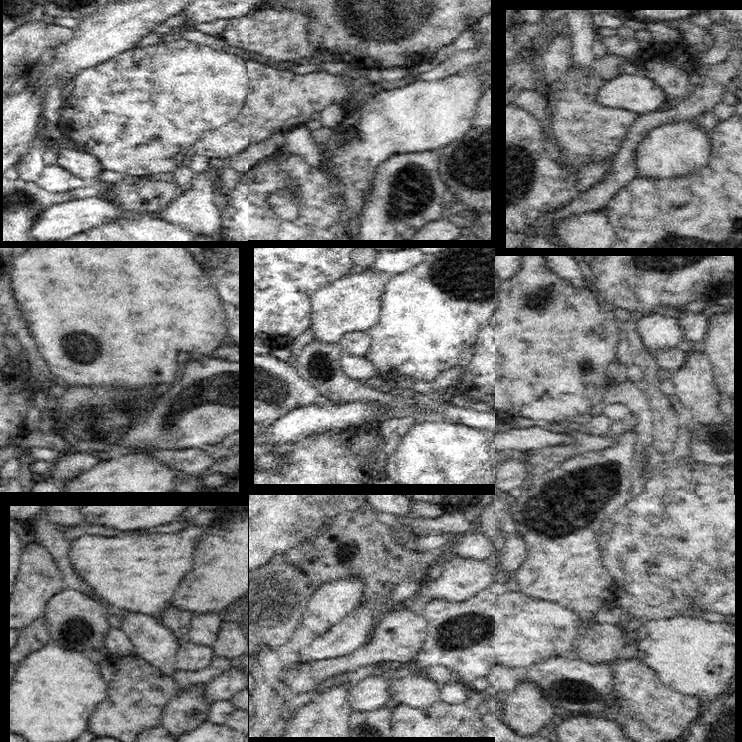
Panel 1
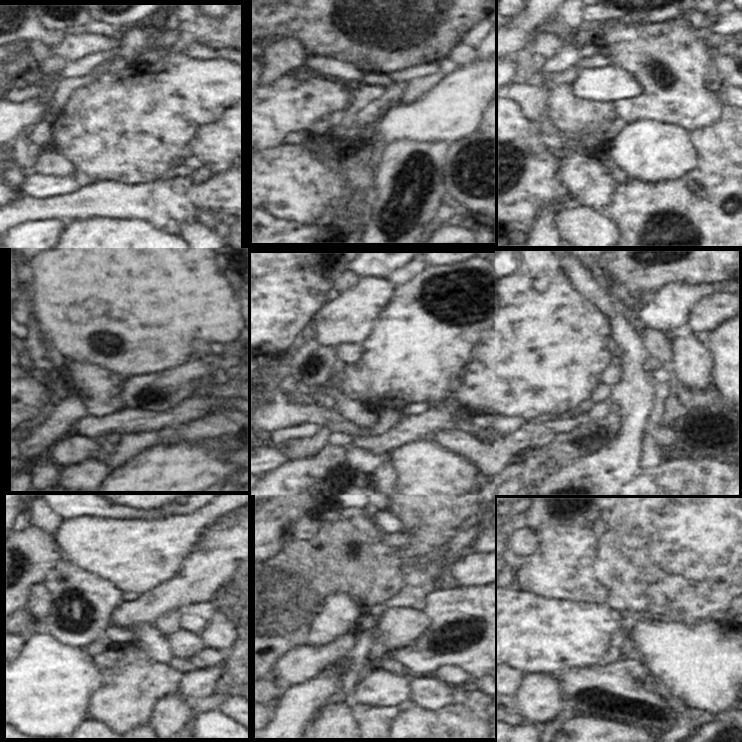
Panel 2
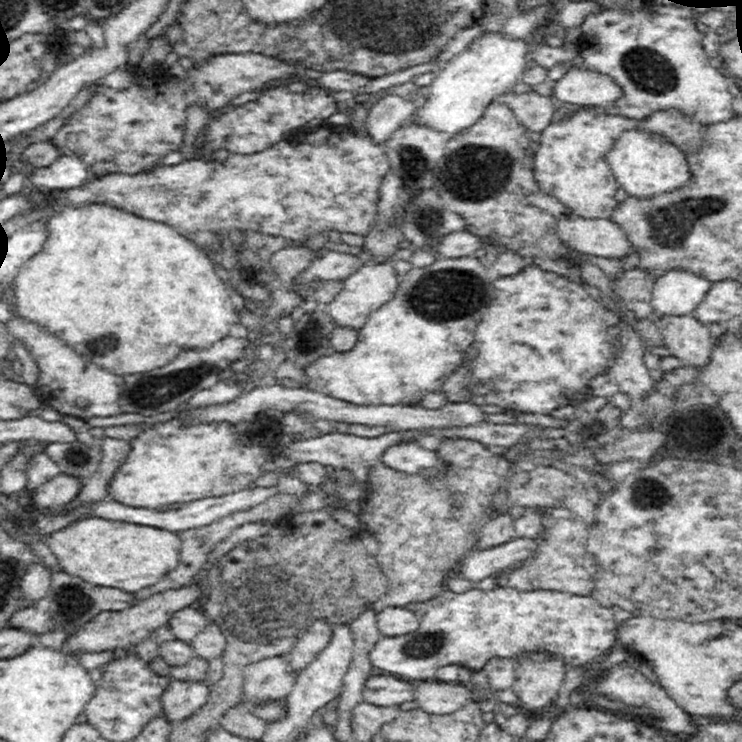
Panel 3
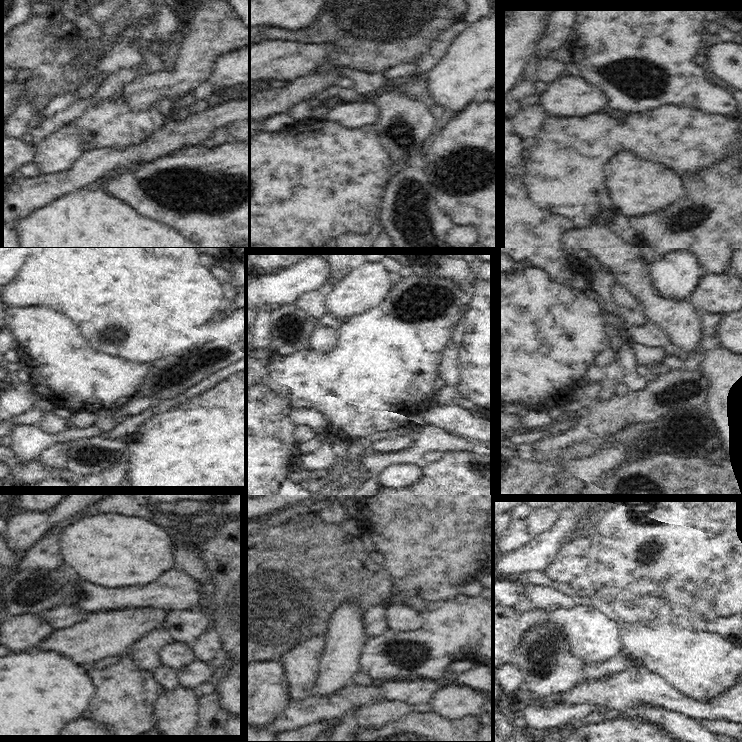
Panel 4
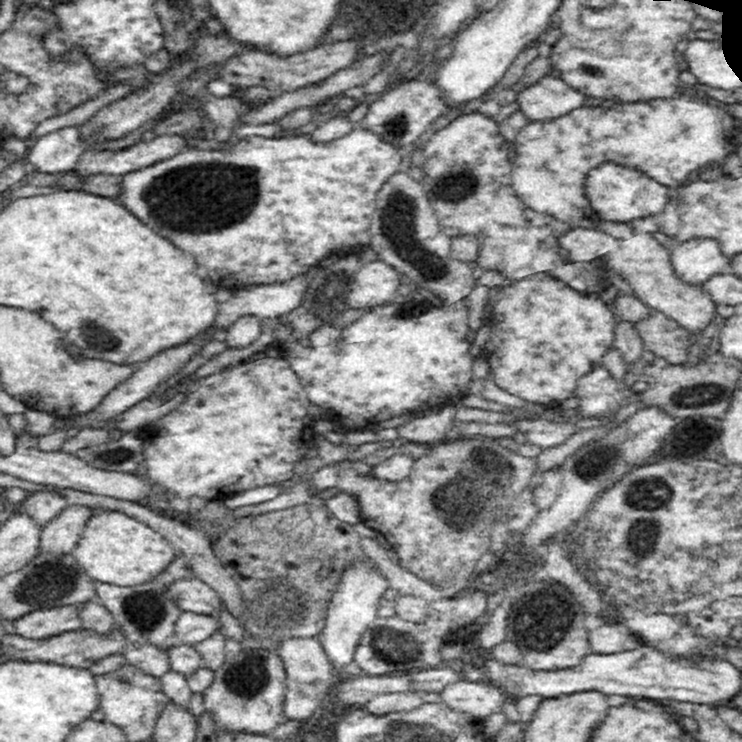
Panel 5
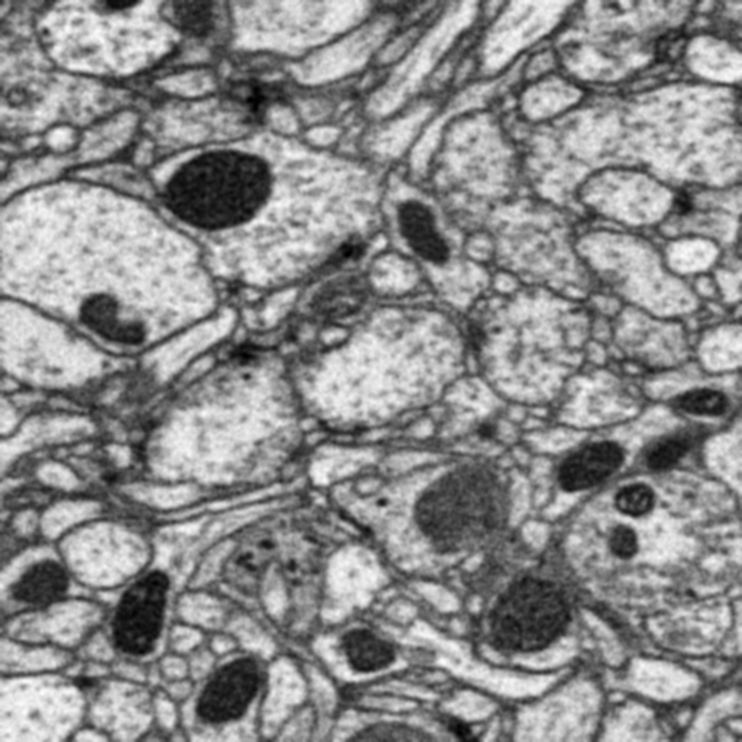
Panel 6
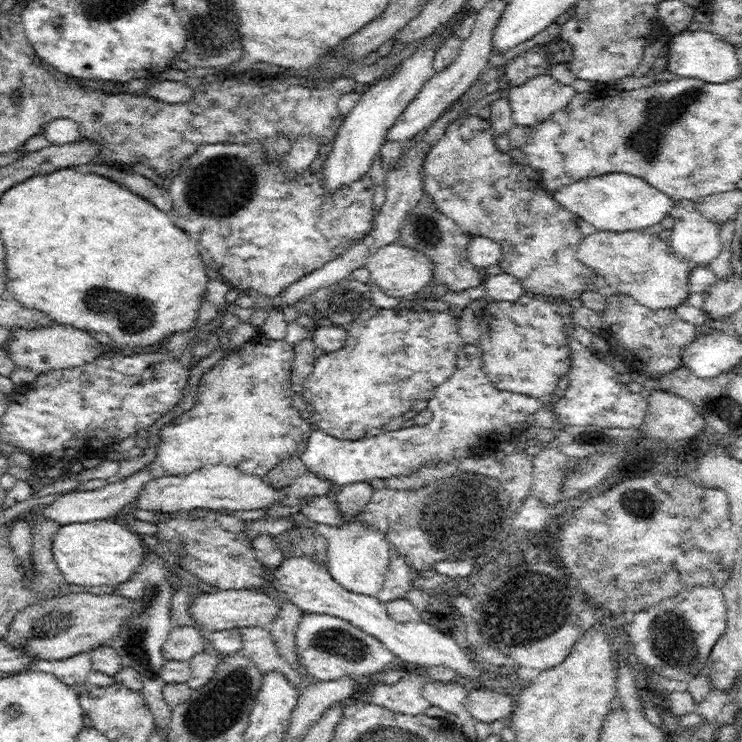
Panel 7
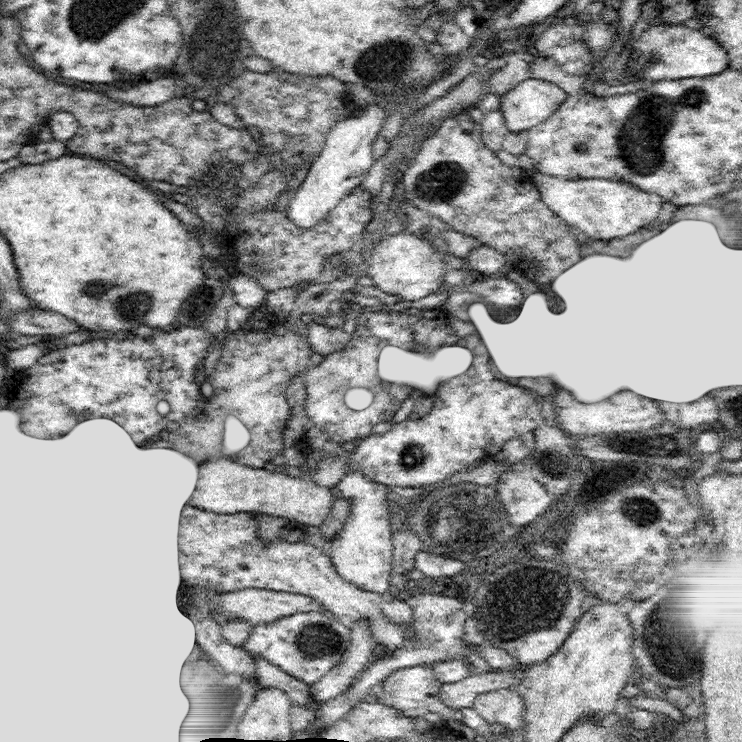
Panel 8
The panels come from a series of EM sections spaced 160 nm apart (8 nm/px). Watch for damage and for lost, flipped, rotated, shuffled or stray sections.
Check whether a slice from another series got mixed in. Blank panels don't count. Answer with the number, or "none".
none

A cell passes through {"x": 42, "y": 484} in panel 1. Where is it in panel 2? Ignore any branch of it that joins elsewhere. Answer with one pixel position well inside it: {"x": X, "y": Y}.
{"x": 66, "y": 503}

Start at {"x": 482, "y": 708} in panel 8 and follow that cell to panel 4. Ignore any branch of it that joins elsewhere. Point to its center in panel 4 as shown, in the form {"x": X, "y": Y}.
{"x": 455, "y": 702}

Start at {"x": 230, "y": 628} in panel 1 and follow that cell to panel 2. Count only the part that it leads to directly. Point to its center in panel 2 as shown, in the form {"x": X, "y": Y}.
{"x": 221, "y": 633}

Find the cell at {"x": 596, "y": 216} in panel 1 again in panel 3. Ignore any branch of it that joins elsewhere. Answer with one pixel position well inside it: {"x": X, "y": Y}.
{"x": 599, "y": 237}

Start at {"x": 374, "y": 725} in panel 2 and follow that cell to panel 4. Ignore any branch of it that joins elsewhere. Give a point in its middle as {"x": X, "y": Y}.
{"x": 377, "y": 716}

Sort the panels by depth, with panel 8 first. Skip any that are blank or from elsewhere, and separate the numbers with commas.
8, 7, 6, 5, 4, 3, 2, 1

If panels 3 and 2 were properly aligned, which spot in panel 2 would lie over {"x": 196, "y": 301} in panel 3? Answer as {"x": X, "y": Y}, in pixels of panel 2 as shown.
{"x": 207, "y": 297}

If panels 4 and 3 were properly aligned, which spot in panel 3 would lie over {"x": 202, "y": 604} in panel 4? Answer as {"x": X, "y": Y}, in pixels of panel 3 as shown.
{"x": 199, "y": 607}

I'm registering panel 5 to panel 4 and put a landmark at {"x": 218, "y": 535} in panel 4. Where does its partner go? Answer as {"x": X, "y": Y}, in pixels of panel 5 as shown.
{"x": 227, "y": 533}

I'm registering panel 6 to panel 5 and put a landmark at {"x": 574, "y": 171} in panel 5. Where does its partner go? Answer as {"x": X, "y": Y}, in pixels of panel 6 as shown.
{"x": 586, "y": 166}

